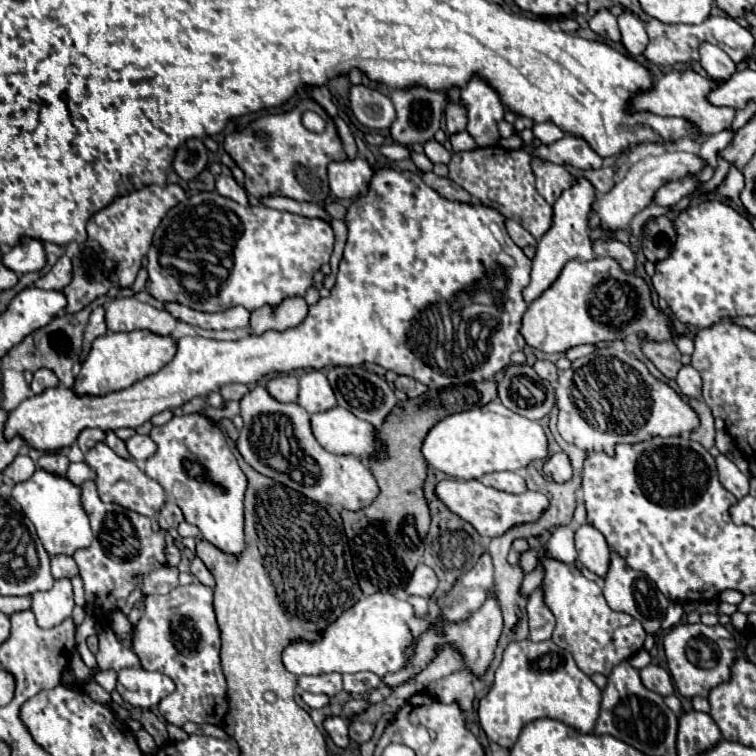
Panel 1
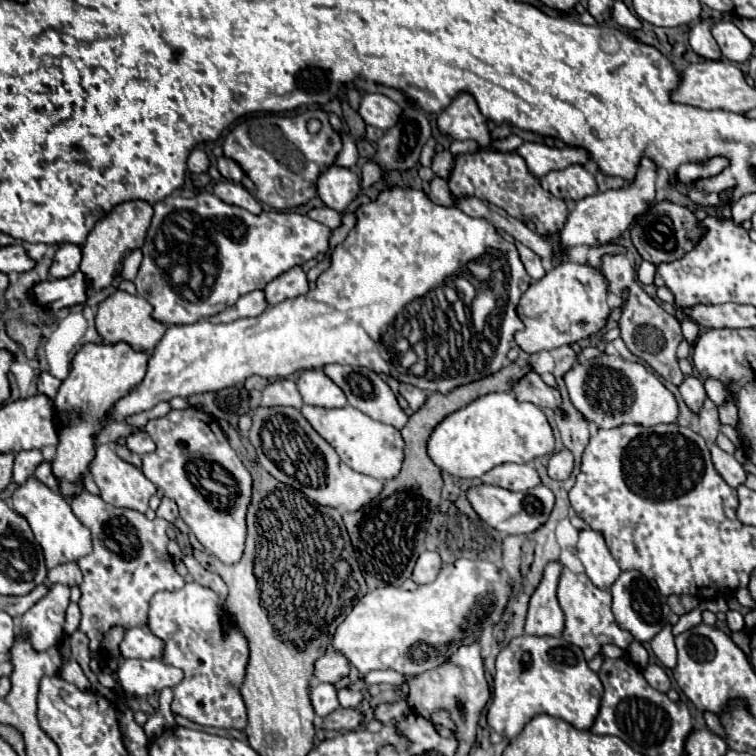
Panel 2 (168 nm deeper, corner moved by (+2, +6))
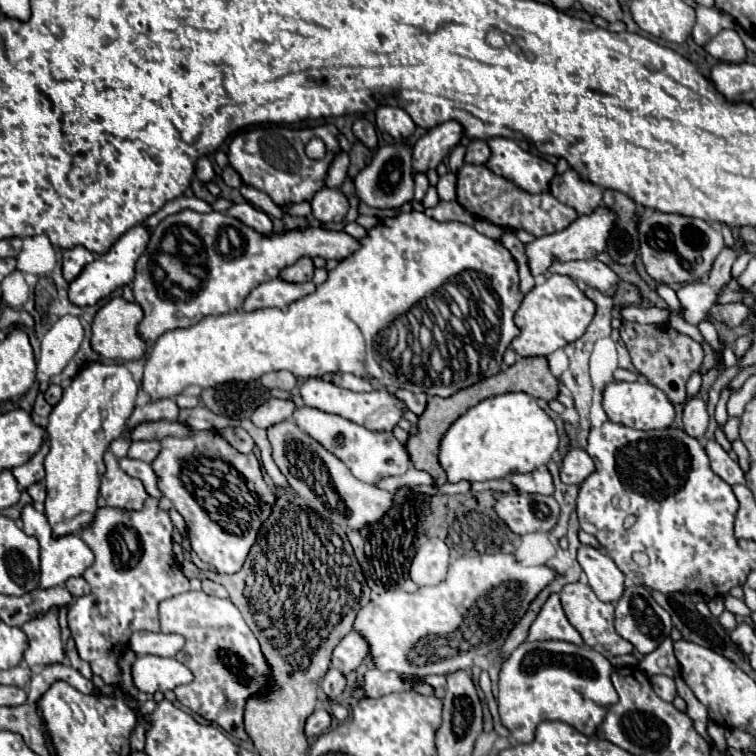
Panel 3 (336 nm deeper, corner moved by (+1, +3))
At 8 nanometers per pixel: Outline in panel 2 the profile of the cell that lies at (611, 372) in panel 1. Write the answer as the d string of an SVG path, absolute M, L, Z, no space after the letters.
M601 355L597 359L579 361L567 375L565 385L573 405L601 429L619 427L623 423L631 425L659 425L675 423L679 417L679 407L673 393L643 365L629 363L621 357Z

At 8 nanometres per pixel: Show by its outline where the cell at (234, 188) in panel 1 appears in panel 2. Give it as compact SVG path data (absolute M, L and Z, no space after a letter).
M221 181L215 185L215 191L213 191L223 203L229 203L229 205L237 205L237 207L243 207L247 209L249 213L261 213L263 207L261 203L239 183L231 183L231 181Z

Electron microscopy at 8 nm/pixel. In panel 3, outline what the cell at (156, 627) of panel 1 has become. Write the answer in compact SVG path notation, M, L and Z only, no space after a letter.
M190 590L162 600L158 612L164 634L184 636L186 644L174 658L194 674L192 684L174 688L176 698L204 720L218 724L234 738L244 740L244 700L252 696L252 692L262 692L266 688L268 664L264 664L260 644L240 610L230 600Z

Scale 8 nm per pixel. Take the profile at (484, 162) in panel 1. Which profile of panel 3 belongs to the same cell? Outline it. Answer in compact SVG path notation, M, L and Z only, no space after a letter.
M464 164L458 170L458 186L456 186L456 200L472 214L482 220L488 220L498 226L510 226L516 230L528 230L534 236L546 236L554 234L558 230L564 230L570 222L576 220L576 210L568 208L566 204L558 202L550 192L530 194L504 176L494 174L486 164Z

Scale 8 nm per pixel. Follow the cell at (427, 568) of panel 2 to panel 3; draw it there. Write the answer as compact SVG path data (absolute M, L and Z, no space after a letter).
M430 538L424 542L410 566L410 578L418 586L440 584L448 570L448 546L442 540Z

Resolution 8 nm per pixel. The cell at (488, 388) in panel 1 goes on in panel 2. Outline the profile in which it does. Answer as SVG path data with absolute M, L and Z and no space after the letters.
M509 363L501 371L485 379L473 381L469 385L461 385L447 395L429 393L425 405L409 417L407 425L401 429L405 441L405 461L401 473L395 479L385 481L381 495L375 497L369 505L361 507L355 513L343 513L343 523L355 547L355 557L359 561L359 569L369 589L377 589L383 585L403 585L403 581L411 577L417 557L425 551L425 531L427 531L425 527L431 523L431 507L435 515L443 487L441 469L427 455L427 441L433 429L447 415L469 405L481 395L487 395L491 391L511 391L511 385L515 385L515 381L519 381L519 377L523 377L523 373L529 371L531 371L529 363L525 365Z

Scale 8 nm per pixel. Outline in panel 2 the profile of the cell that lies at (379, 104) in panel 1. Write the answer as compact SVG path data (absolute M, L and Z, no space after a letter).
M365 95L361 99L361 107L359 107L359 115L363 117L363 121L367 125L379 127L379 129L389 129L395 125L395 121L399 121L403 109L391 101L385 95Z

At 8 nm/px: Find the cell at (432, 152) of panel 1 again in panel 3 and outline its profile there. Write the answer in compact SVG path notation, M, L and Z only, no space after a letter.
M446 172L444 176L440 176L436 188L438 188L438 196L442 200L454 200L456 198L456 174Z

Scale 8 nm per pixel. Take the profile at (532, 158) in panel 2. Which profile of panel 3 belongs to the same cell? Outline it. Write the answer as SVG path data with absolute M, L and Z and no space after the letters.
M498 136L498 138L488 138L486 142L492 150L492 158L488 160L488 168L492 168L492 172L500 172L500 176L508 176L508 180L524 188L526 192L548 190L548 184L556 174L554 164L522 150L510 138Z

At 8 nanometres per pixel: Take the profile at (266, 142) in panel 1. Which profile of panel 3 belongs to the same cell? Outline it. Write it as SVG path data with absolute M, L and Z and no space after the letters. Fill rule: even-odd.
M262 124L258 128L240 132L238 136L232 138L228 148L228 160L230 166L242 176L244 184L266 192L276 206L282 208L300 202L310 202L314 192L318 192L324 186L328 166L334 160L336 152L340 150L336 134L338 130L334 124L322 124L316 128L298 128L298 130L278 124ZM314 136L322 138L326 144L326 156L322 160L312 160L304 152L308 140Z

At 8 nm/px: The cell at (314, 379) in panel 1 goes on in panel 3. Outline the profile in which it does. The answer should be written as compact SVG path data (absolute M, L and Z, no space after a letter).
M308 378L300 386L300 394L302 394L302 400L306 406L318 408L318 410L324 410L330 414L338 414L346 420L352 420L352 422L362 424L362 426L372 428L372 430L388 430L390 432L404 416L404 404L394 394L390 394L386 388L370 392L370 394L356 394L356 392L340 388L332 382L326 382L322 378Z

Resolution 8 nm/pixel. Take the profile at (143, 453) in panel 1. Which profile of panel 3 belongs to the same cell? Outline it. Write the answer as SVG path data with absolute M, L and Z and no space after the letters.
M140 440L140 442L132 442L130 444L130 450L128 450L128 456L130 458L138 458L138 460L144 460L144 462L152 462L160 452L160 442L156 440Z

